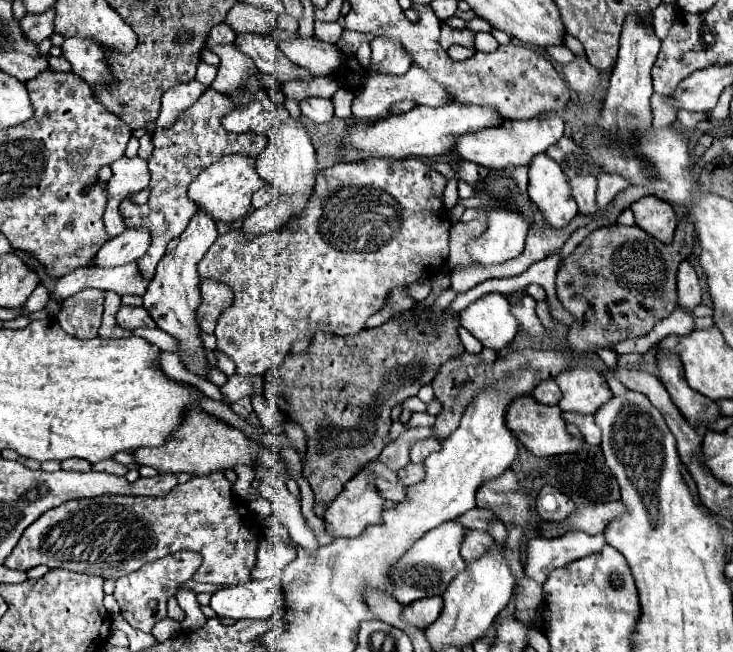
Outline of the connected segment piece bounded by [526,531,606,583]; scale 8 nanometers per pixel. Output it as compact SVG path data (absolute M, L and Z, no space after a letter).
M580 531L566 533L556 539L530 539L526 543L526 575L544 583L550 571L564 567L576 559L600 553L606 545L604 535L588 535Z

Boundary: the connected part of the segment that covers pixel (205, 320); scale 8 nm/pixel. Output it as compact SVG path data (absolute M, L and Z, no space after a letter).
M204 281L200 287L202 287L202 303L196 309L196 319L204 333L214 333L218 317L234 301L234 293L230 287L216 281L208 281L208 283Z

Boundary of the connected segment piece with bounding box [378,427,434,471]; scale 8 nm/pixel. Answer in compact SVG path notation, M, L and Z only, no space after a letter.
M412 427L412 429L408 429L408 431L402 433L396 441L388 443L388 445L382 449L378 461L384 463L386 467L390 467L392 471L402 469L402 465L406 465L406 463L410 461L410 459L408 459L408 449L410 449L410 445L412 445L414 441L418 441L418 439L424 439L424 437L434 437L434 431L428 429L428 427Z

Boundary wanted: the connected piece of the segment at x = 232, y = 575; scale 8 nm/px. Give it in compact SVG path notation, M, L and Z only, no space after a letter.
M218 471L208 477L192 477L160 499L100 495L54 507L24 531L16 551L8 555L4 565L20 571L48 565L50 569L60 567L104 579L120 579L168 553L190 549L204 557L194 581L236 587L252 579L261 541L258 538L252 513L232 493L224 473Z

